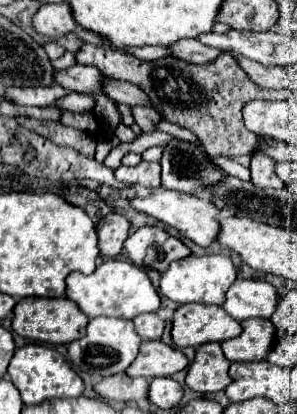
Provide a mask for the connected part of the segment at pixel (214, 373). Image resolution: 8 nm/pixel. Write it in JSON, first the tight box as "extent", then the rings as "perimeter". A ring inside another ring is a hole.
{"extent":[185,342,231,394],"perimeter":[[[209,342],[197,348],[195,360],[187,372],[185,384],[201,394],[225,390],[231,384],[231,362],[225,358],[219,342]]]}

